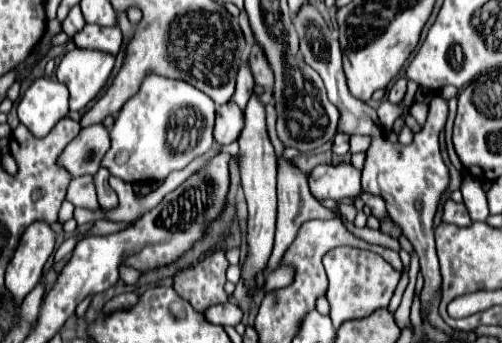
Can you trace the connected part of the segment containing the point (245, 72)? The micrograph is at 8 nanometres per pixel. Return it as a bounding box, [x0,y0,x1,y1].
[233,65,253,111]

